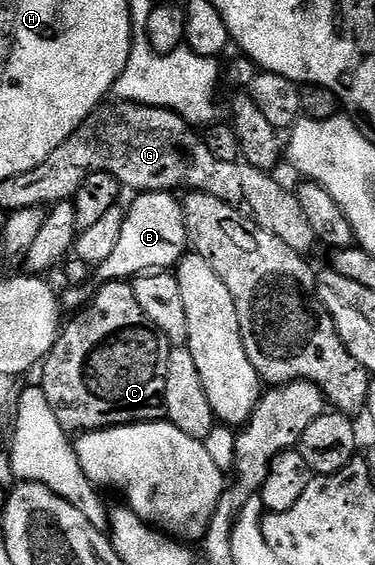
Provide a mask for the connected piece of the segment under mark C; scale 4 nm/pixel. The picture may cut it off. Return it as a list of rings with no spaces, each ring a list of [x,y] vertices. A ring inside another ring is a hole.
[[[129,281],[108,282],[99,285],[94,291],[94,298],[89,305],[80,309],[73,315],[70,323],[61,327],[58,339],[54,341],[54,347],[50,349],[44,361],[41,363],[42,379],[40,385],[44,396],[48,396],[48,404],[52,404],[52,412],[56,412],[56,420],[71,435],[77,436],[86,433],[87,430],[107,430],[113,426],[133,426],[136,422],[161,422],[166,418],[166,381],[168,380],[168,356],[171,352],[170,341],[159,332],[154,325],[144,316],[144,308],[136,304],[136,292]]]

